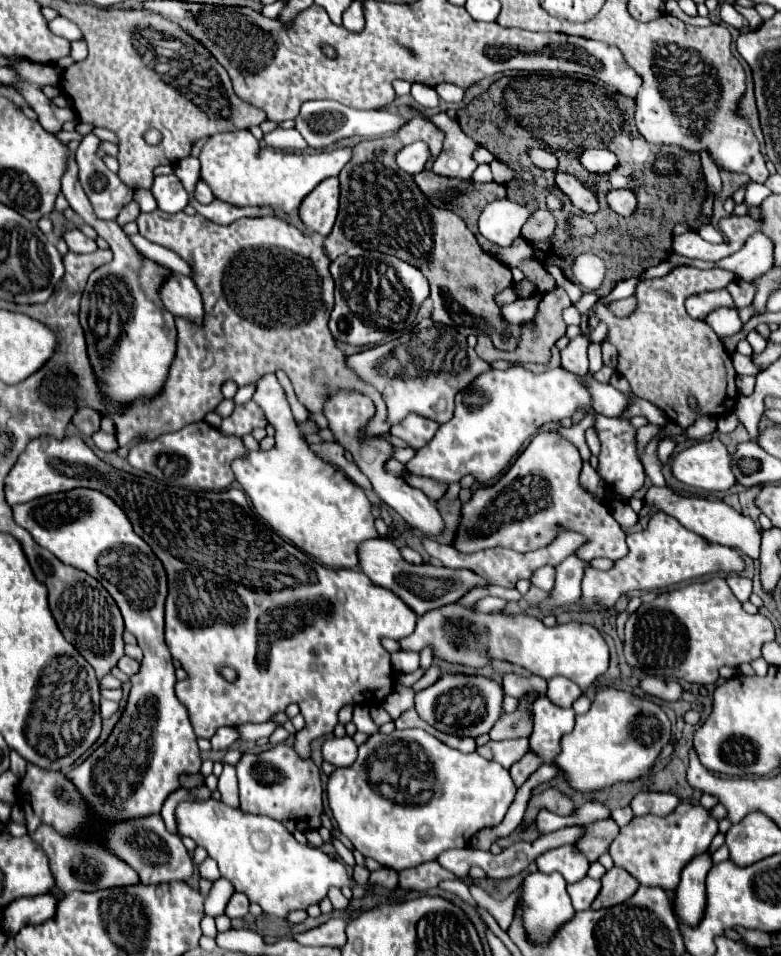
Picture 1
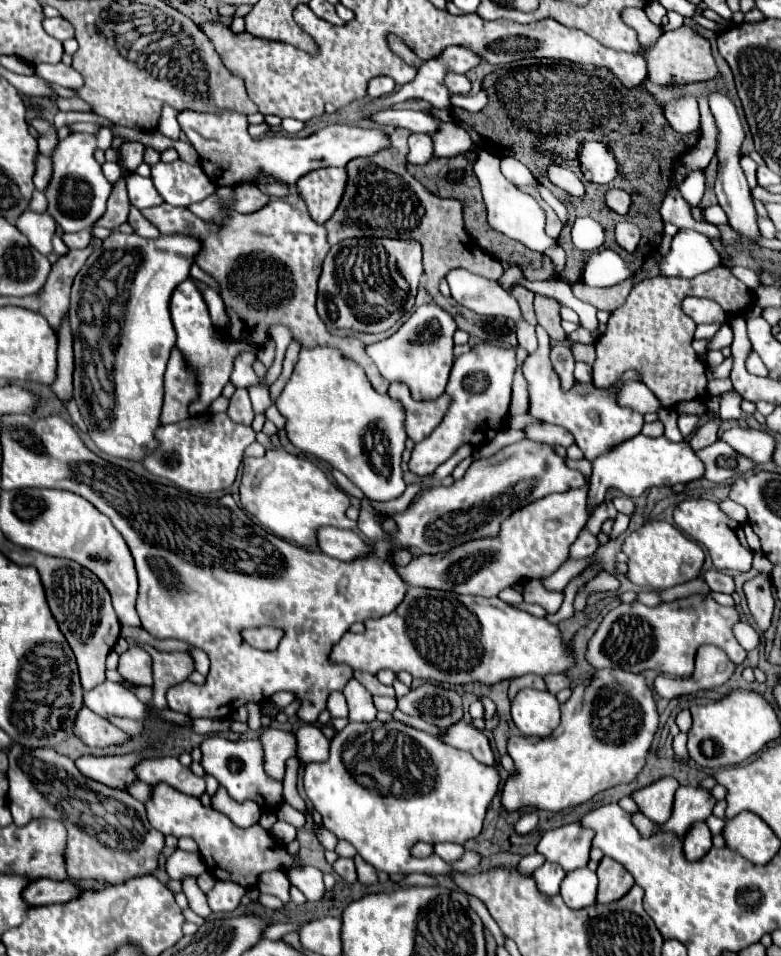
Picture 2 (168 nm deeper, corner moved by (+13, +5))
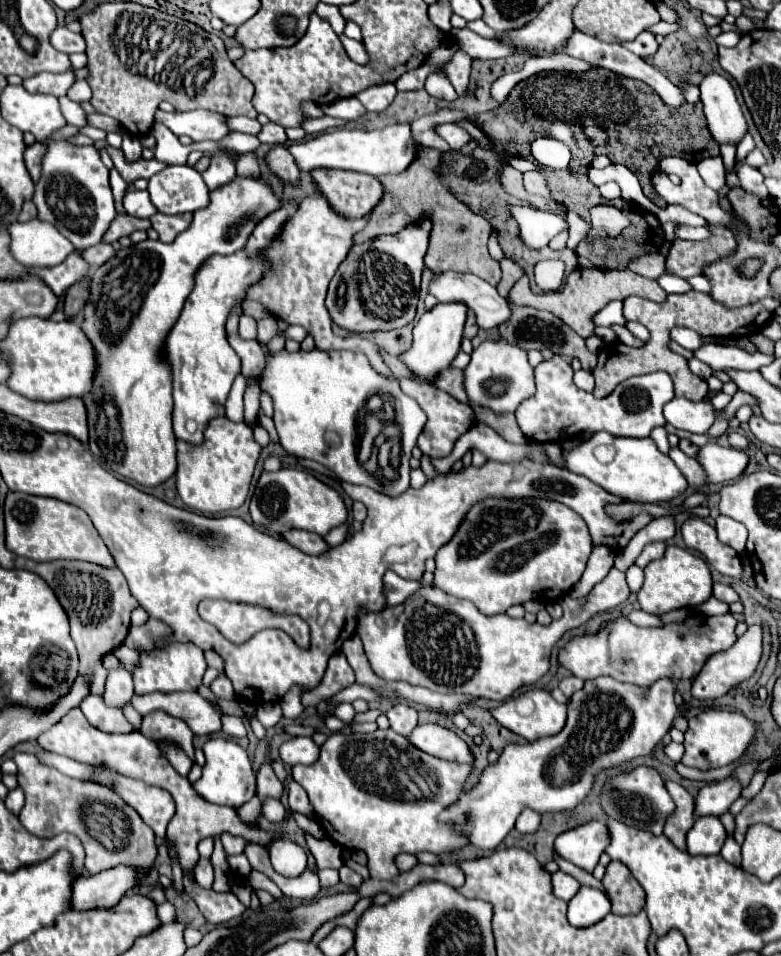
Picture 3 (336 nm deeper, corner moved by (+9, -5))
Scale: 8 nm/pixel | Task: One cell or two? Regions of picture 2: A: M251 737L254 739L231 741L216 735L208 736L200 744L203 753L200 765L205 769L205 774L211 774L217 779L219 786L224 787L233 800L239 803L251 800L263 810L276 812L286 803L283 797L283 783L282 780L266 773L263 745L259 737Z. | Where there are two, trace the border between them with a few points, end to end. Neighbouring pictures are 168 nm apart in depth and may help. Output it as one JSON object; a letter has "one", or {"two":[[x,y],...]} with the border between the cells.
{"A":"one"}

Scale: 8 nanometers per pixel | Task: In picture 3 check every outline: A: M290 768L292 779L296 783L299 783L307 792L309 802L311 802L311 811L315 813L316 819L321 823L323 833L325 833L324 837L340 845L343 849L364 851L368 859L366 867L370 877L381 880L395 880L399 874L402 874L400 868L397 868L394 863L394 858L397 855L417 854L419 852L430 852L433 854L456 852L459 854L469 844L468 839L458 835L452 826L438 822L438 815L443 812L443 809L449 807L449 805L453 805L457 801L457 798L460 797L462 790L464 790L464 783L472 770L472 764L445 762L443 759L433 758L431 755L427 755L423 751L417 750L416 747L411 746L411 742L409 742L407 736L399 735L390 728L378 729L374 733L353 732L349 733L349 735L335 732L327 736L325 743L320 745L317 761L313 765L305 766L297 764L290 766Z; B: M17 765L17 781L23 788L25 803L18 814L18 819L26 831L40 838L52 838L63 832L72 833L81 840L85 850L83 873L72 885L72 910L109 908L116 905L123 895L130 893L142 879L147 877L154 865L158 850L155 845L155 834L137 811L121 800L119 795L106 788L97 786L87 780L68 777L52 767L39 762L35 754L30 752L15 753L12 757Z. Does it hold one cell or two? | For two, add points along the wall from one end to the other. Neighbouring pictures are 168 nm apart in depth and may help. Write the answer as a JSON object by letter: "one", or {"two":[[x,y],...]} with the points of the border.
{"A":"one","B":{"two":[[149,868],[117,864],[95,874],[84,874]]}}

